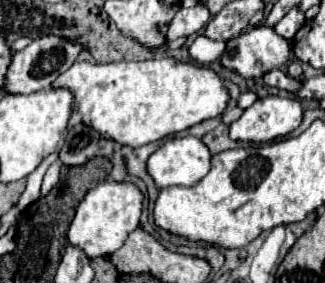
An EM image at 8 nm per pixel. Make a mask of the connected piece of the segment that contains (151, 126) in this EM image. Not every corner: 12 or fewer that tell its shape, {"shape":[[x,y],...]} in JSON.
{"shape":[[74,63],[52,87],[86,125],[142,147],[224,113],[196,63]]}

